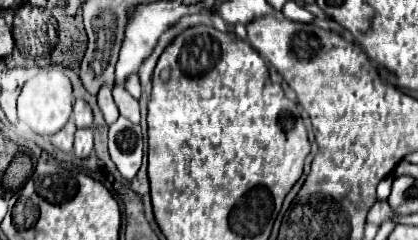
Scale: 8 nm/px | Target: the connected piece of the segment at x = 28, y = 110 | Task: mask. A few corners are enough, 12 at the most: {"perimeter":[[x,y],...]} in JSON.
{"perimeter":[[59,69],[31,77],[17,99],[19,119],[39,135],[63,129],[73,109]]}

